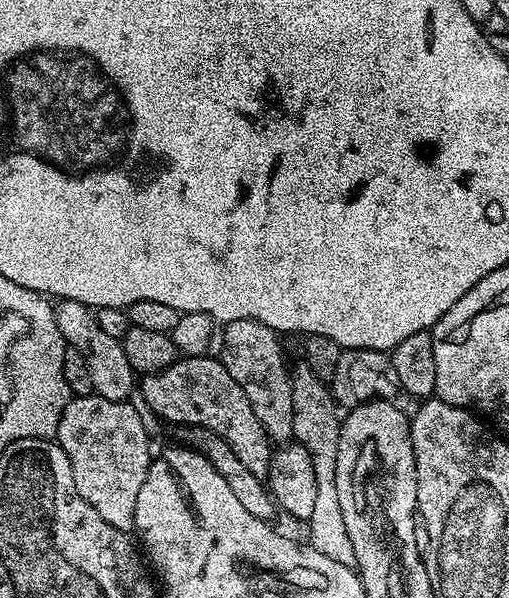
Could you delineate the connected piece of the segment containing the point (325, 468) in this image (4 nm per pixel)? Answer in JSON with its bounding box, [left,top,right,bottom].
[290,361,356,568]

